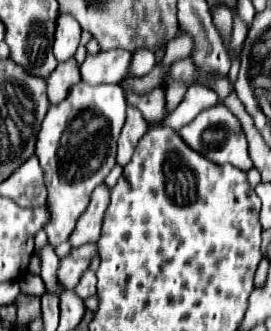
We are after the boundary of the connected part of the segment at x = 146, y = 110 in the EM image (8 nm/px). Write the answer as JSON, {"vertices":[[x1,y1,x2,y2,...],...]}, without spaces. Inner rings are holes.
{"vertices":[[154,88,148,94,126,94,128,104,134,104,142,110,144,118,148,124,152,122,162,122,168,116,168,108,166,108,166,94,162,88]]}

